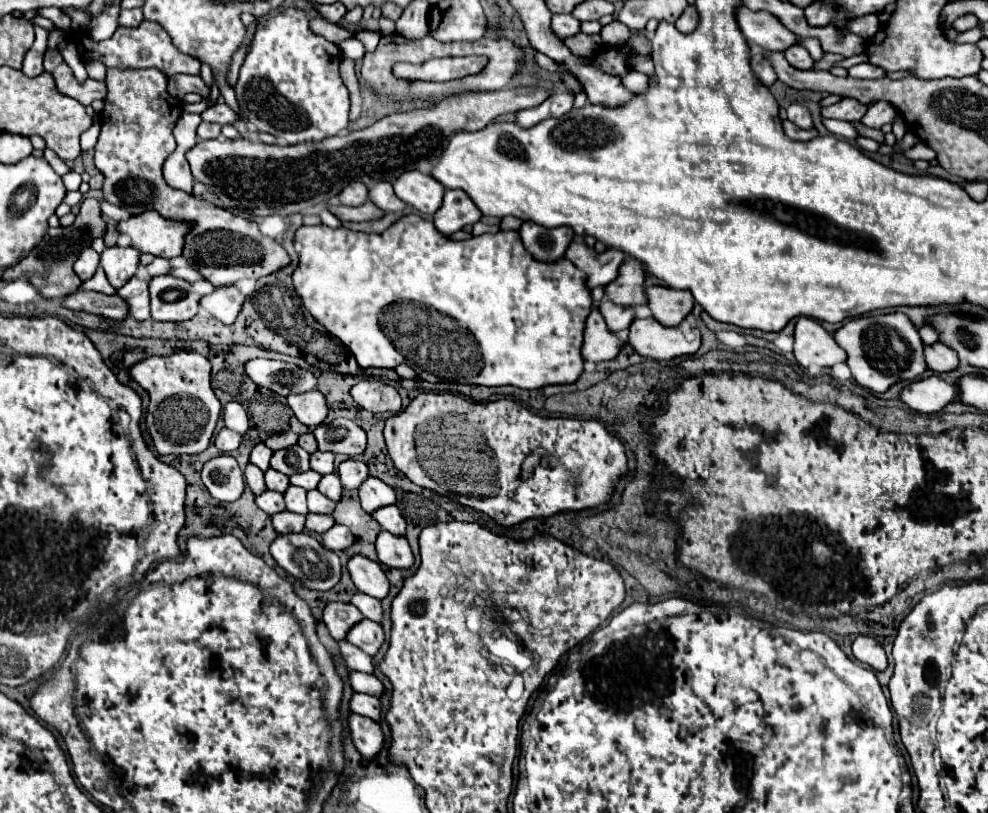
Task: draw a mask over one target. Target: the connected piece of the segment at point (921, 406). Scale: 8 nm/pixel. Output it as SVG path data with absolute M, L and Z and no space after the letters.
M930 376L926 380L914 380L910 386L902 388L900 400L922 414L940 412L948 402L956 400L956 386L946 384L940 376Z

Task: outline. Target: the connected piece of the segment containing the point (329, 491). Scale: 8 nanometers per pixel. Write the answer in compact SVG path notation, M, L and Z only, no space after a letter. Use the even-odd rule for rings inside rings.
M326 474L326 476L322 476L322 480L320 480L320 484L318 484L318 490L320 490L324 496L328 496L330 500L338 502L340 496L342 496L340 478L338 478L336 474Z

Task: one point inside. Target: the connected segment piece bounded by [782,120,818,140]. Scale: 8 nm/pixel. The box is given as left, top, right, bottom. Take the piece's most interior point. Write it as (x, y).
(790, 130)

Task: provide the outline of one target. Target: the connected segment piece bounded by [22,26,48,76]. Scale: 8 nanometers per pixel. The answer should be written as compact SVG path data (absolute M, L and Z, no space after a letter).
M35 26L35 41L30 48L30 52L26 54L24 58L24 64L22 64L22 72L26 76L38 76L43 67L44 52L47 50L48 30L42 30L40 26Z

